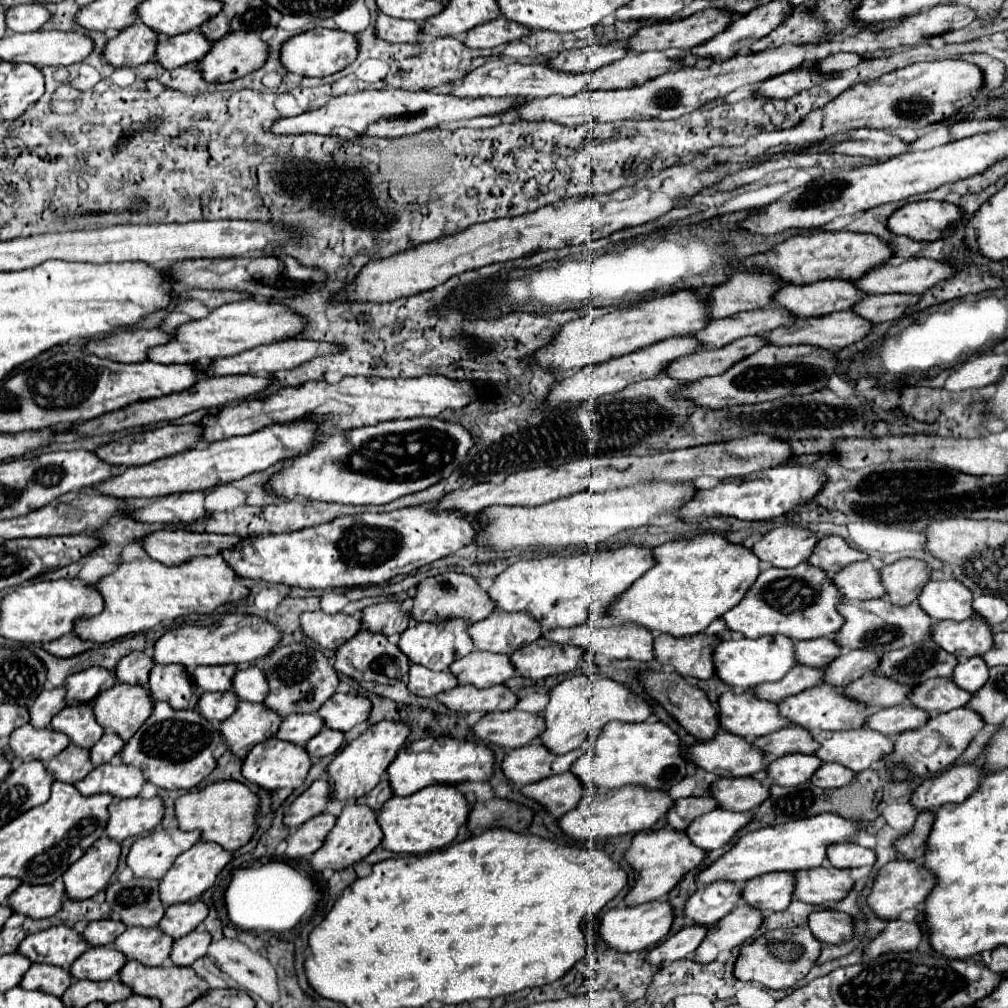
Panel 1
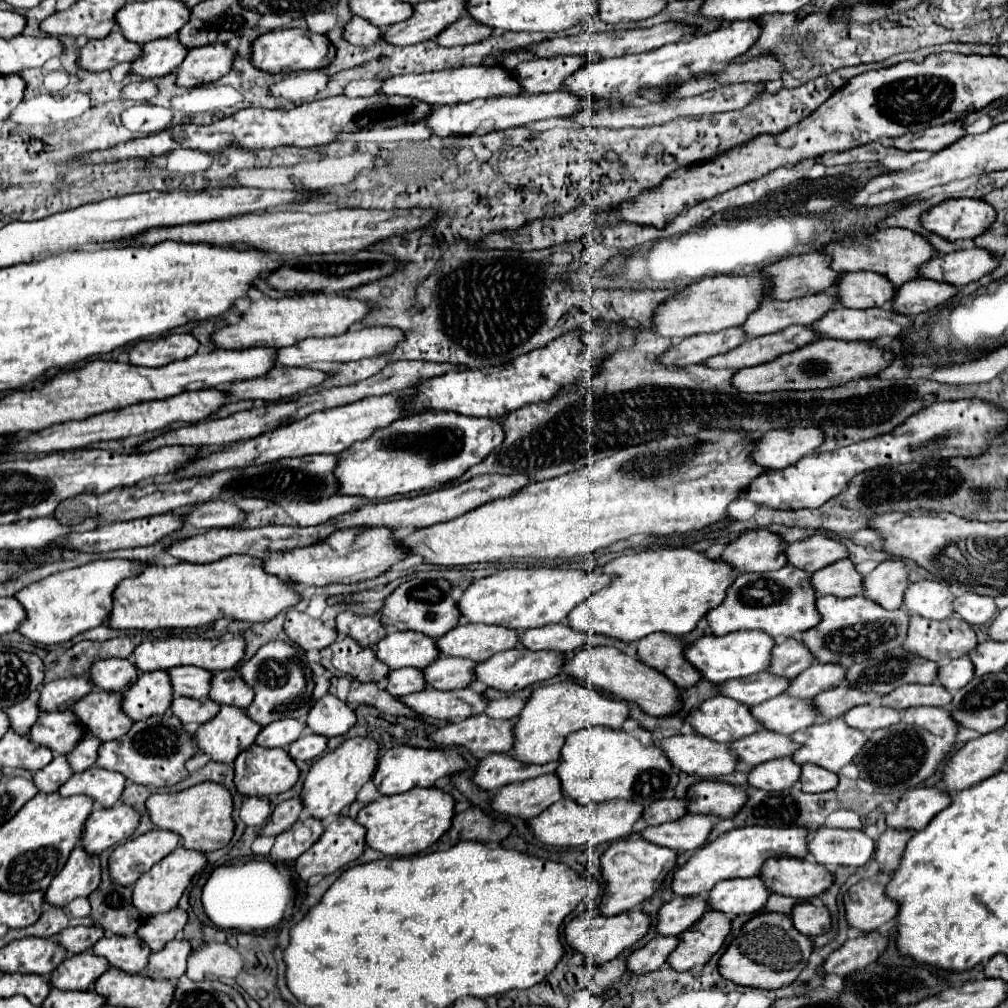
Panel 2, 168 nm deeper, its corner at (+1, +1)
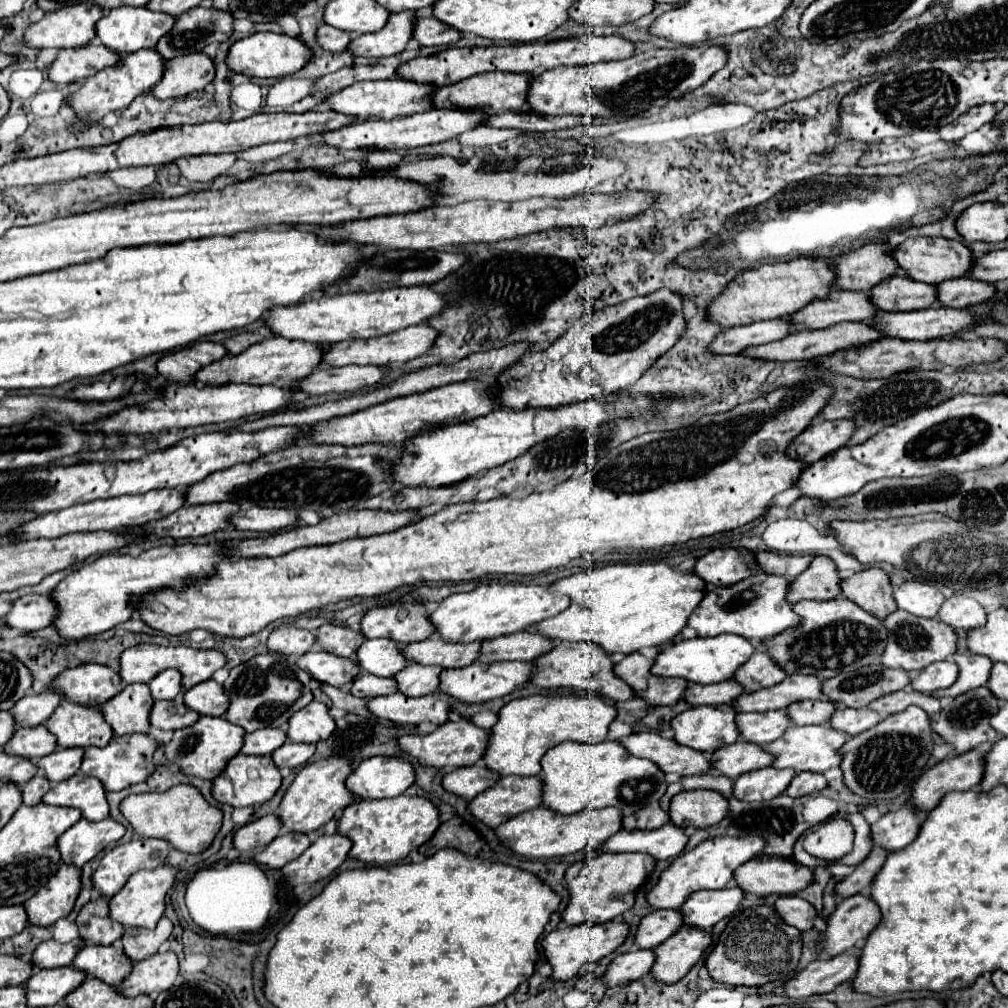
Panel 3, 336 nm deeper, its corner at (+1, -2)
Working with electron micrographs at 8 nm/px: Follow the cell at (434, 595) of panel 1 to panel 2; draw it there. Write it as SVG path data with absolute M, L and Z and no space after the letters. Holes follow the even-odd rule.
M410 579L402 583L382 607L382 623L386 627L396 627L400 631L420 631L432 639L448 633L460 623L460 613L456 611L456 601L452 599L452 583L446 579Z

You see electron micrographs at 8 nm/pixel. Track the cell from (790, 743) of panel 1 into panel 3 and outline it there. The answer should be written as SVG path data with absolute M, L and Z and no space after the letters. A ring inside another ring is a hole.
M736 740L734 744L722 746L712 754L712 768L730 780L736 780L740 774L766 768L770 764L772 754L746 740Z

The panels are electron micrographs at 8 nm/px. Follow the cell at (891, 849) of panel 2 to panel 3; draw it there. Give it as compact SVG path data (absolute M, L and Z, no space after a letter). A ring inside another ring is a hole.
M872 848L872 852L868 854L868 858L864 858L864 862L860 862L854 872L846 878L842 878L834 892L840 900L848 898L848 896L854 896L854 894L866 894L876 872L882 868L884 860L886 860L886 850L880 850L880 848Z

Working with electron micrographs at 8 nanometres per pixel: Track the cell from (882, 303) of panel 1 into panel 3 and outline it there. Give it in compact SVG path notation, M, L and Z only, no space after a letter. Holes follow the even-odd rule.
M956 278L938 284L938 302L950 308L968 308L982 302L988 302L996 296L996 286L980 282L974 278Z

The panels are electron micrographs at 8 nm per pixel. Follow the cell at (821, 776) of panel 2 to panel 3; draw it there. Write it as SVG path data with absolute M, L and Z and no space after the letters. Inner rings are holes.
M798 772L794 776L794 780L790 782L790 786L786 788L786 794L792 796L792 798L802 798L802 796L820 792L826 786L828 786L828 782L826 782L826 778L822 774L816 774L816 772Z

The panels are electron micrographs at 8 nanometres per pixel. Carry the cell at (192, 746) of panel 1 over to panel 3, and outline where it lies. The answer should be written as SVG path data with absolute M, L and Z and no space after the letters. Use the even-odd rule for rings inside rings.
M132 734L132 736L118 736L112 738L104 748L84 748L84 758L82 758L82 766L80 772L94 776L102 782L104 790L122 790L128 788L132 784L138 784L142 780L146 780L146 776L154 770L154 762L152 756L156 752L158 744L148 738L146 734Z

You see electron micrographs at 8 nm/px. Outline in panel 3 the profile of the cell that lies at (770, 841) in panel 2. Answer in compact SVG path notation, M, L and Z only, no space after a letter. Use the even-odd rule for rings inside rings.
M718 836L718 838L704 840L694 850L674 858L674 862L660 874L658 884L646 894L646 902L652 908L678 910L686 902L688 894L696 890L720 890L728 886L734 878L734 870L744 862L748 862L750 858L762 854L762 848L764 848L764 840L758 836L740 836L740 838Z

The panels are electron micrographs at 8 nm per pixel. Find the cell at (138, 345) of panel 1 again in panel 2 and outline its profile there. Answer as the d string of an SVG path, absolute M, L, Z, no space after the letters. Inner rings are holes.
M172 333L156 339L144 339L128 347L128 361L132 365L162 367L176 359L186 359L194 355L198 341L190 333Z

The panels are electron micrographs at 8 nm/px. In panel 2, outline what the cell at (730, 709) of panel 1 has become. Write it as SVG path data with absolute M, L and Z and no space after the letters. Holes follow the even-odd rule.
M726 695L706 699L686 717L686 721L690 721L700 735L720 743L732 743L764 729L764 725L760 725L758 719L750 713L750 707Z

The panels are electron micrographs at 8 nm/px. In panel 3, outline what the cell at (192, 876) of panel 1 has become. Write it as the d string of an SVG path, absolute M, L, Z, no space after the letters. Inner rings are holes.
M162 864L154 870L142 870L142 872L132 874L128 878L128 882L124 884L124 888L108 900L110 918L122 926L136 926L136 928L150 928L152 930L156 926L156 922L160 920L160 916L164 914L164 894L174 884L176 872L178 872L176 868Z

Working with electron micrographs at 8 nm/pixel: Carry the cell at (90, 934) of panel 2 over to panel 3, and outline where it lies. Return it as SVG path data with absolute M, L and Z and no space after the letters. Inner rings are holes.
M76 938L68 944L60 944L56 940L46 940L40 946L36 946L30 962L36 968L60 968L60 966L70 966L72 958L76 952L84 948L84 940Z

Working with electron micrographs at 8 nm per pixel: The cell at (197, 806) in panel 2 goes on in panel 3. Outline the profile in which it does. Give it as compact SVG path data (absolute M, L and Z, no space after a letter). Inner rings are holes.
M188 784L174 786L166 792L148 792L148 794L130 794L120 804L122 816L134 828L134 834L140 838L162 838L174 850L196 854L206 850L216 832L222 826L222 812L208 804L202 794Z

